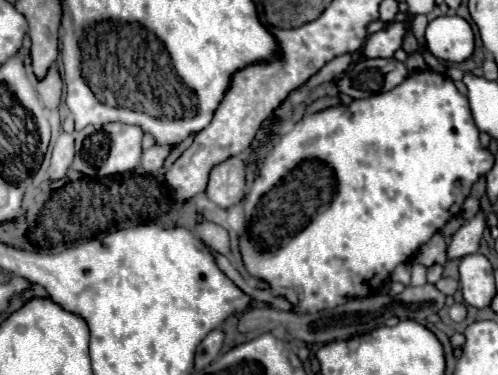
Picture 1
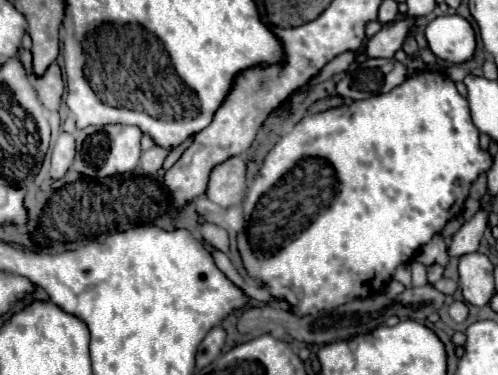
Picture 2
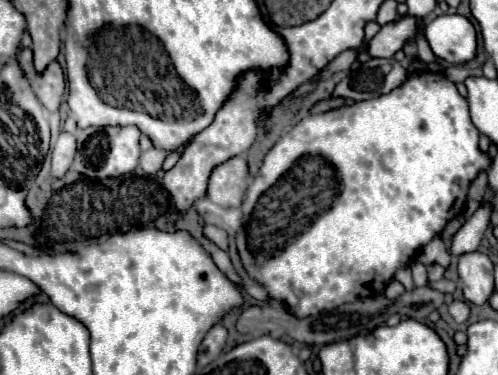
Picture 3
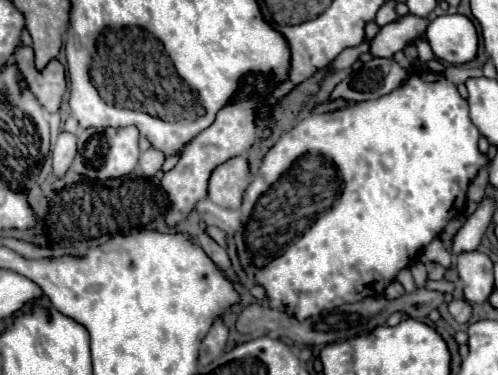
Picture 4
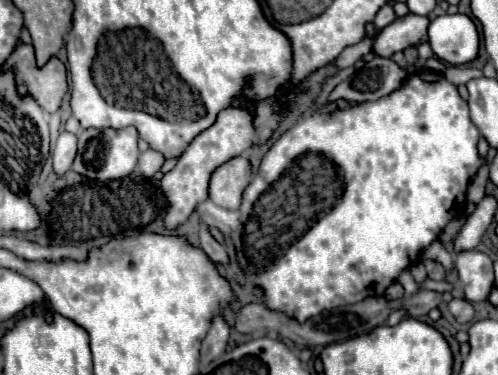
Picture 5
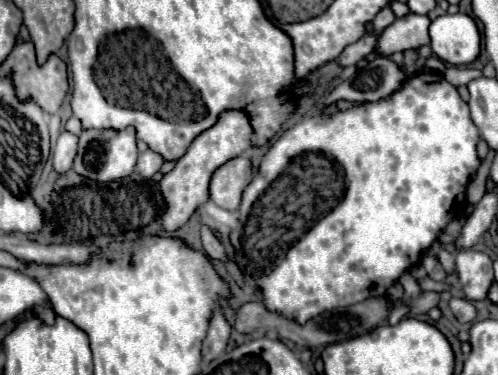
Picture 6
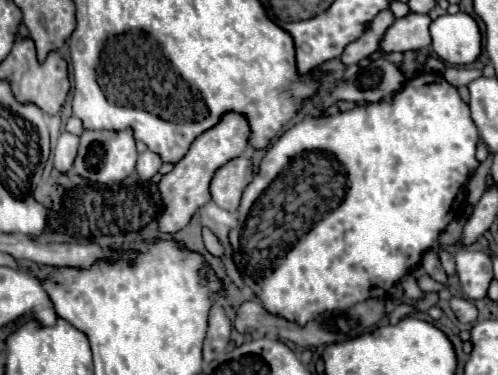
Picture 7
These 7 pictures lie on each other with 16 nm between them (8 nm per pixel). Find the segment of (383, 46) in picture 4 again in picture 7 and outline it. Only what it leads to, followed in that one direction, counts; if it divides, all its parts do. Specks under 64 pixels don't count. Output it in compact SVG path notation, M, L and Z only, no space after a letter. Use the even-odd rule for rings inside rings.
M410 12L404 18L394 20L394 24L386 30L386 36L380 44L380 50L384 52L418 52L430 46L430 26L432 18L428 14L414 14Z

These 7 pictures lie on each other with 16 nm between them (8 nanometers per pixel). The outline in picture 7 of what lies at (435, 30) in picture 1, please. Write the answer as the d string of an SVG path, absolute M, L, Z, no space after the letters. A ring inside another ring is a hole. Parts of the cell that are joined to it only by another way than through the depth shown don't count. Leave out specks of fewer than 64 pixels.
M444 14L430 24L432 50L448 64L468 66L482 50L482 32L478 22L466 14Z

